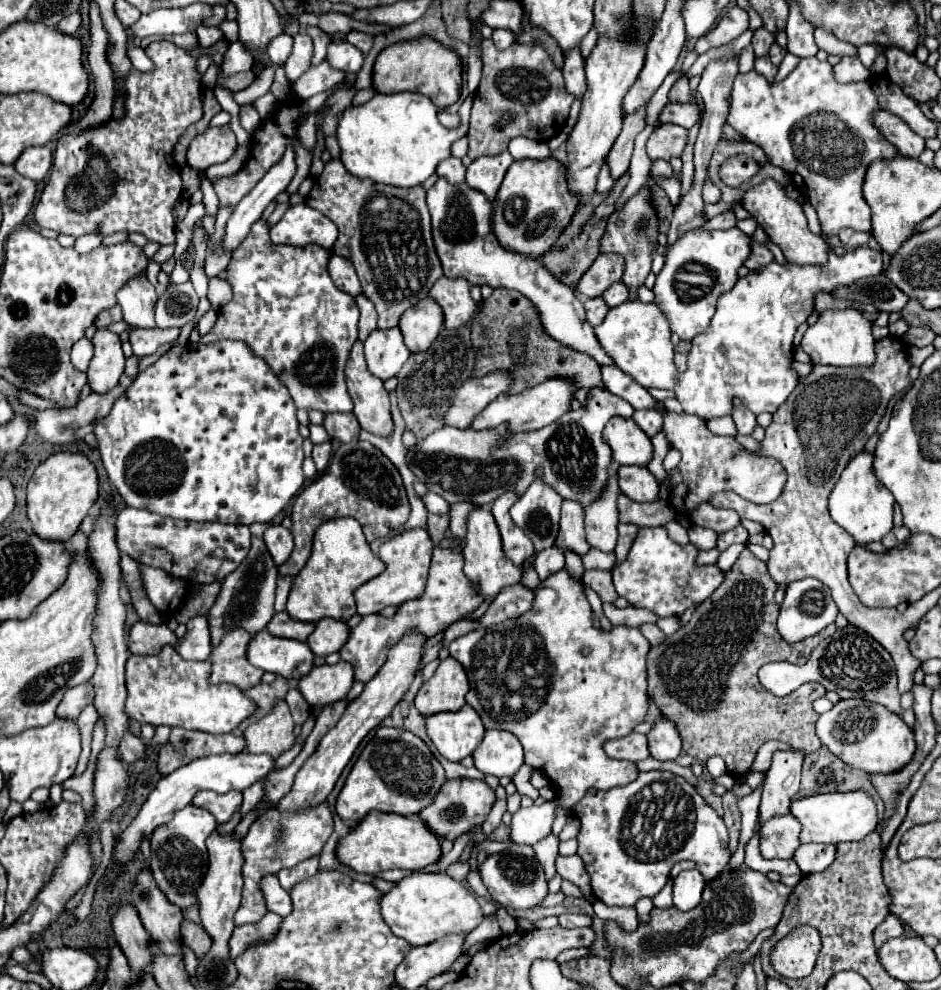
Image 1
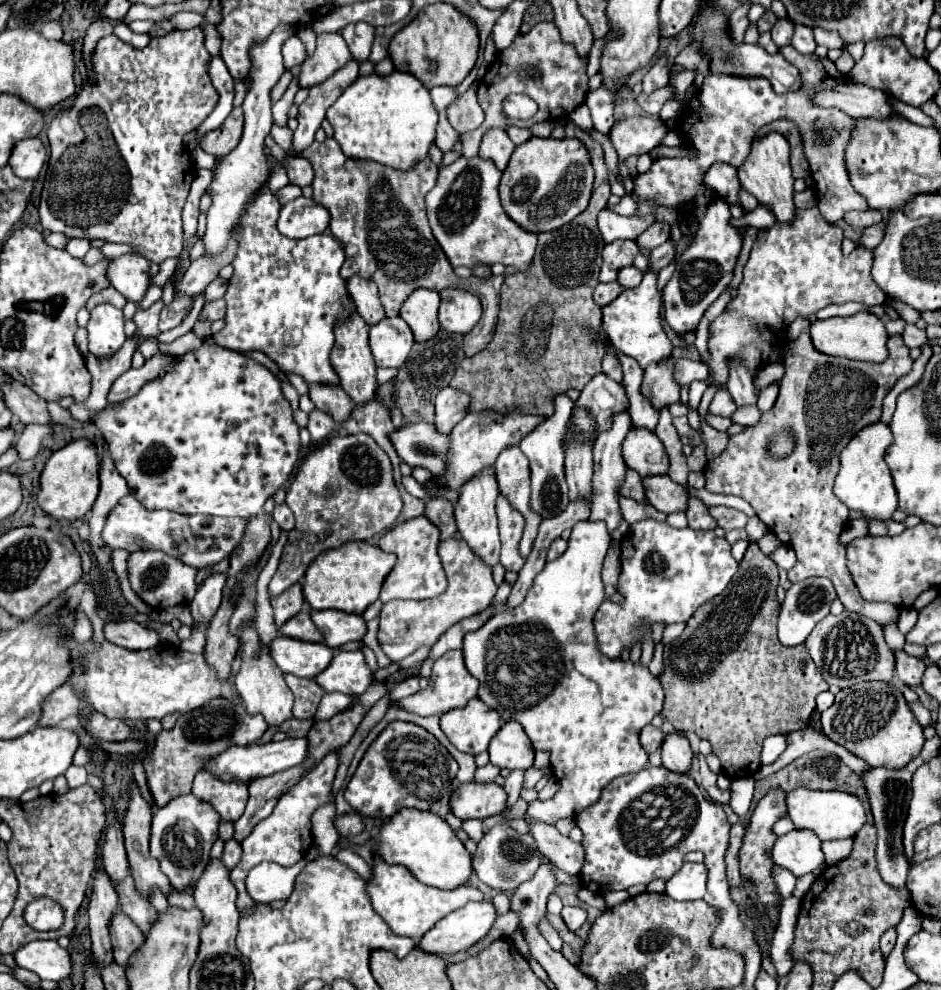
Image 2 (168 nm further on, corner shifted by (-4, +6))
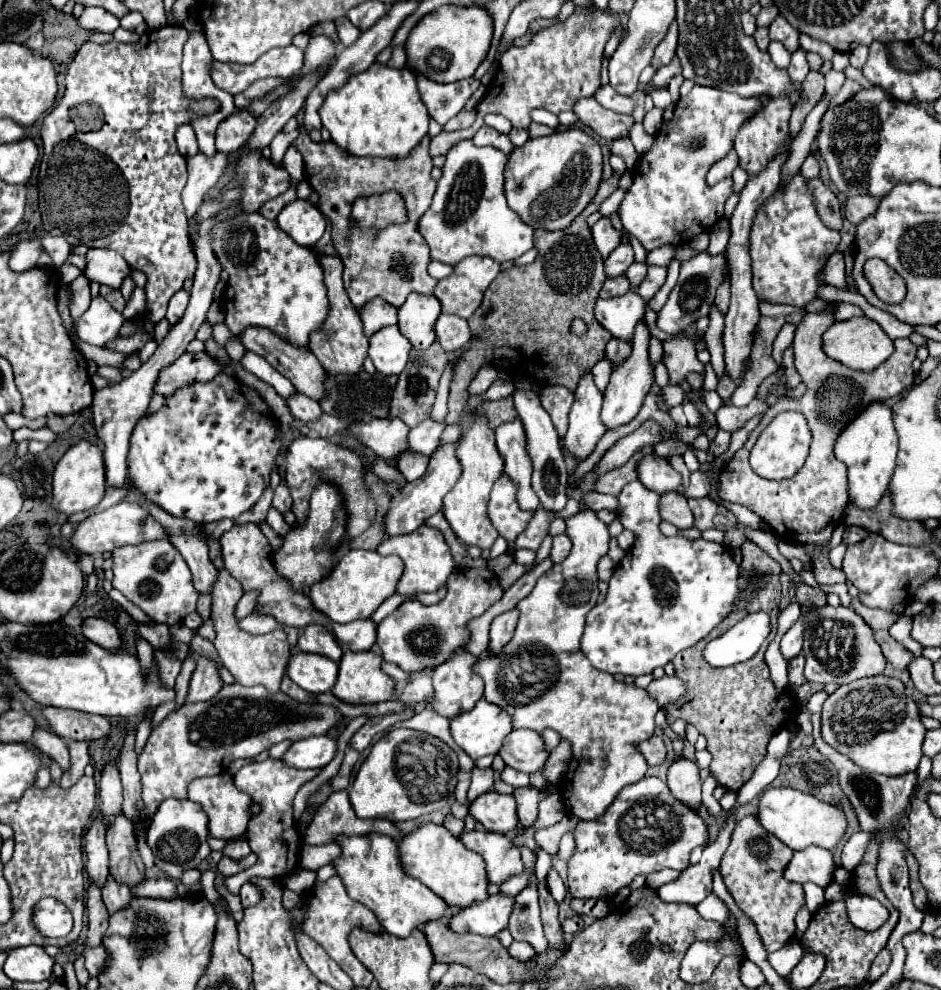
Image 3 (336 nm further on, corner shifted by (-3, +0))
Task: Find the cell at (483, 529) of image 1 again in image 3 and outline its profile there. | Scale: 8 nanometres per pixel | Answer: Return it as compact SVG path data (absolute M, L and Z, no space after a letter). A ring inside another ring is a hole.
M475 418L475 424L469 426L469 430L465 430L465 434L461 436L455 454L463 470L461 470L461 478L457 480L457 484L443 498L443 514L459 540L471 546L489 548L499 536L487 516L489 492L495 480L503 474L505 462L495 446L495 432L489 430L489 424L485 422L485 418Z

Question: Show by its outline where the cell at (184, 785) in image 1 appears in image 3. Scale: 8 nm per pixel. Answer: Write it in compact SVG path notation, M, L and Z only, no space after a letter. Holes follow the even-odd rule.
M313 736L313 738L291 744L283 760L295 768L321 770L335 758L335 752L337 752L337 738Z

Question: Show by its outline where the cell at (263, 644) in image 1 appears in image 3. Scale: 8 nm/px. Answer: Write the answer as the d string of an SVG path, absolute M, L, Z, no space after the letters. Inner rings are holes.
M299 652L291 656L287 664L289 678L311 694L331 692L331 688L337 682L337 672L339 672L337 662L333 662L331 658L325 658L319 654L307 654L307 652Z

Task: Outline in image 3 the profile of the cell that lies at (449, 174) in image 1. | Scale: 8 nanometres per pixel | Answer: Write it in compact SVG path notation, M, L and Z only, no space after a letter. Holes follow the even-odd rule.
M415 74L419 94L429 114L443 126L449 118L459 114L473 94L469 88L469 80L459 80L453 84L437 84L423 74Z

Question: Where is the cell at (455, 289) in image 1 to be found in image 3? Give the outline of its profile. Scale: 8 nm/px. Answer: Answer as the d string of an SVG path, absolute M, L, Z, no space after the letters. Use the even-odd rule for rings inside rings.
M441 314L435 324L435 332L437 332L437 340L441 348L447 354L463 348L471 340L471 330L467 320L457 318L453 314Z

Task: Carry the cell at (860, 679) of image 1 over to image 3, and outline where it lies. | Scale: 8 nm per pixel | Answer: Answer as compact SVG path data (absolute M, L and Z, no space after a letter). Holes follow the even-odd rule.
M827 604L817 610L807 610L803 614L803 622L805 622L803 654L807 658L805 680L835 682L835 686L843 686L865 676L883 674L885 656L881 652L881 646L877 646L873 630L855 610L843 606L835 608Z

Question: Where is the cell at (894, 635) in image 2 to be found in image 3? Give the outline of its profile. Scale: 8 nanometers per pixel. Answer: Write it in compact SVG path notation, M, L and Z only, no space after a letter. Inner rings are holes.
M853 598L853 600L851 600L851 608L859 608L859 610L861 610L861 618L863 618L873 630L891 628L891 624L897 620L897 616L893 616L893 614L887 612L887 610L877 610L877 608L867 608L867 606L863 606L859 598Z

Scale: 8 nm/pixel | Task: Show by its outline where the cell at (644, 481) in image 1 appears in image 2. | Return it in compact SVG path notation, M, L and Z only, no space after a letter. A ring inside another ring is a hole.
M666 474L662 476L646 476L642 478L644 484L644 494L648 498L648 502L666 514L678 512L678 510L686 510L686 500L688 500L688 492L672 482Z

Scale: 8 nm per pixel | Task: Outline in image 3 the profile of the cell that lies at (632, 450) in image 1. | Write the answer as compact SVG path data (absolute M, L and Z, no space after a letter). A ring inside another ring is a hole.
M657 454L643 458L637 466L637 472L639 472L639 480L657 494L681 488L681 474L675 472L671 464L665 458L659 458Z

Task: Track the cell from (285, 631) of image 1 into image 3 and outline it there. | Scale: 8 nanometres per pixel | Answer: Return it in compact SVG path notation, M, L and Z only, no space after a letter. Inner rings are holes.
M319 624L307 626L307 628L301 632L297 646L299 646L303 652L321 654L321 656L327 656L327 658L331 658L331 660L335 660L335 662L339 662L341 656L343 656L343 650L341 650L339 642L327 632L325 626L319 626Z

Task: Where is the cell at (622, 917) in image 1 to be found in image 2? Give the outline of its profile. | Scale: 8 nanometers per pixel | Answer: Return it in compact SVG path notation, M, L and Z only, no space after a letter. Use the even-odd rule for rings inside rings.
M604 892L604 902L606 902L608 908L610 908L610 906L616 906L616 904L622 904L622 902L626 902L628 898L630 898L628 892Z

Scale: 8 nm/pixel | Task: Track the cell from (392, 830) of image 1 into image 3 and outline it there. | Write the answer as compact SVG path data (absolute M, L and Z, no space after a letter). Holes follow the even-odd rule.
M423 824L409 836L399 842L401 860L405 864L405 872L417 880L421 880L429 890L433 890L441 900L449 906L465 908L473 902L481 902L489 898L485 862L479 854L473 854L463 846L459 838L455 838L445 826L437 824Z

